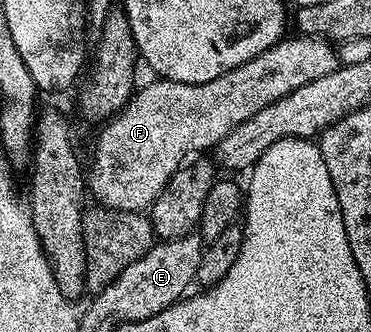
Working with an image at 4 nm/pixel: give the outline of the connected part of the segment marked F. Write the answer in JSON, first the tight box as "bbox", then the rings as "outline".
{"bbox":[85,35,340,212],"outline":[[[299,35],[290,39],[284,37],[273,44],[265,53],[245,61],[232,71],[226,71],[208,83],[182,83],[172,79],[156,78],[155,83],[147,83],[132,94],[131,98],[114,117],[102,124],[103,132],[95,143],[95,152],[91,155],[91,167],[85,171],[85,187],[96,204],[101,208],[146,212],[155,198],[165,189],[169,177],[183,163],[183,158],[191,151],[206,152],[214,149],[221,137],[225,137],[241,121],[249,121],[265,105],[273,105],[281,97],[293,93],[293,89],[301,89],[309,81],[317,81],[317,77],[325,77],[325,73],[333,73],[340,66],[336,48],[328,40],[314,35]]]}

